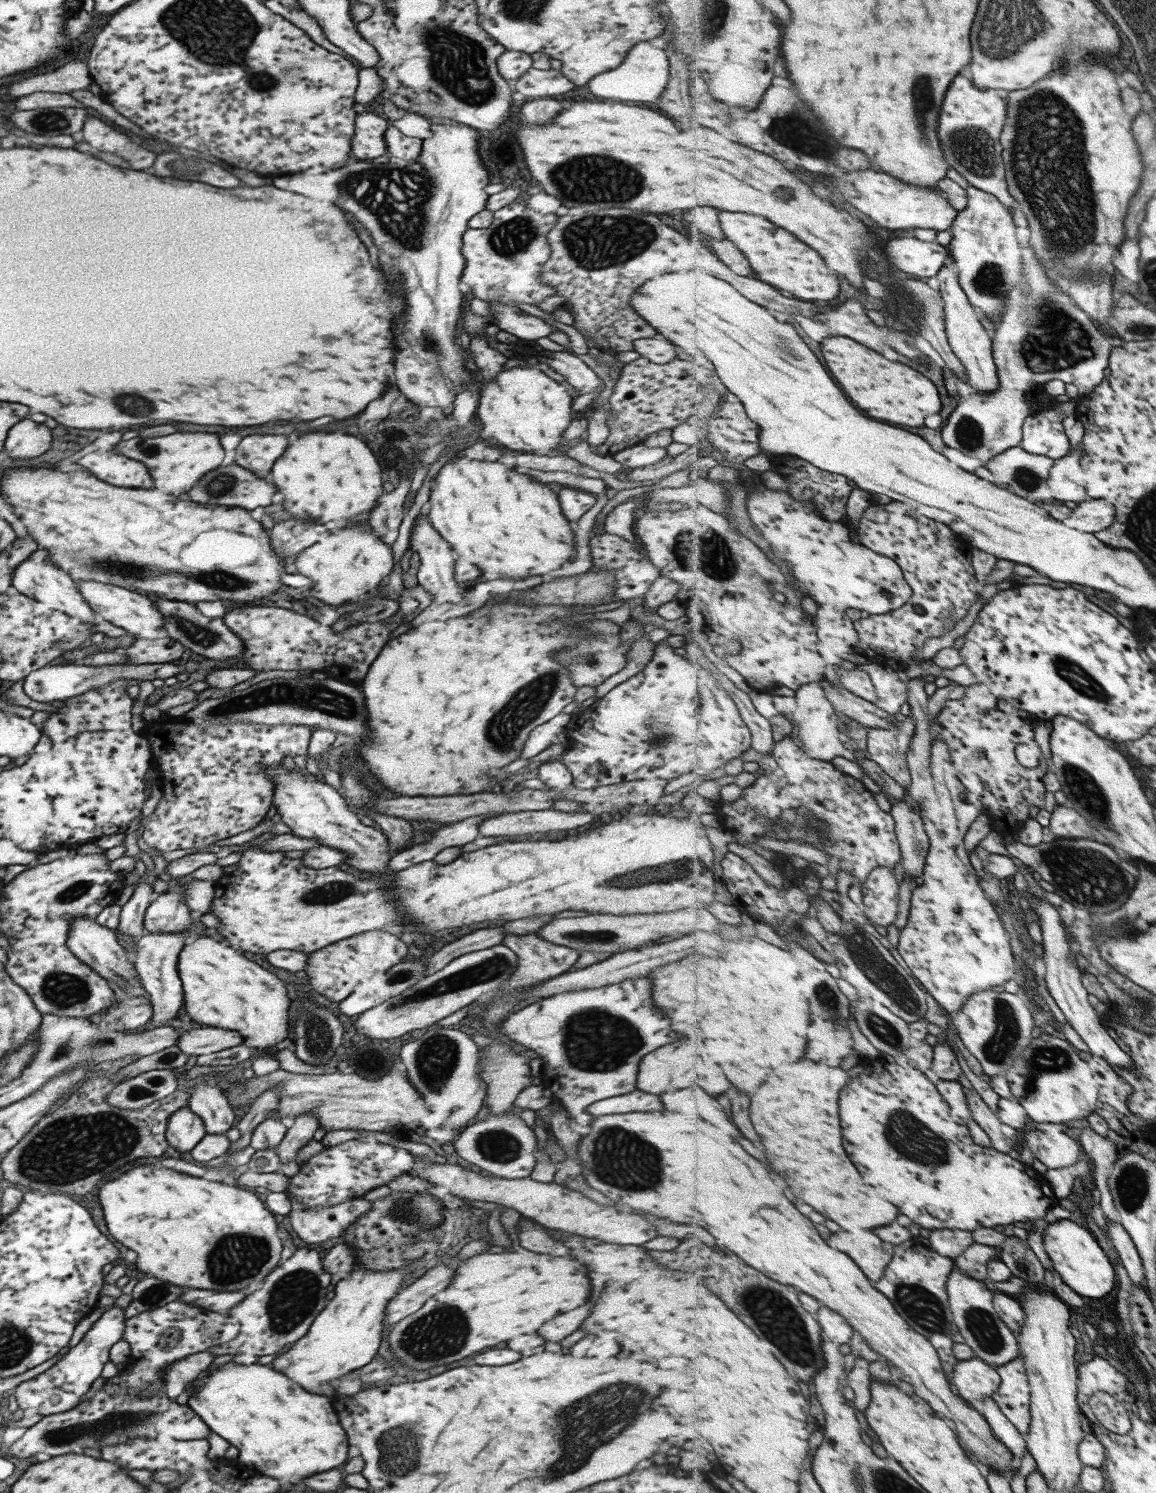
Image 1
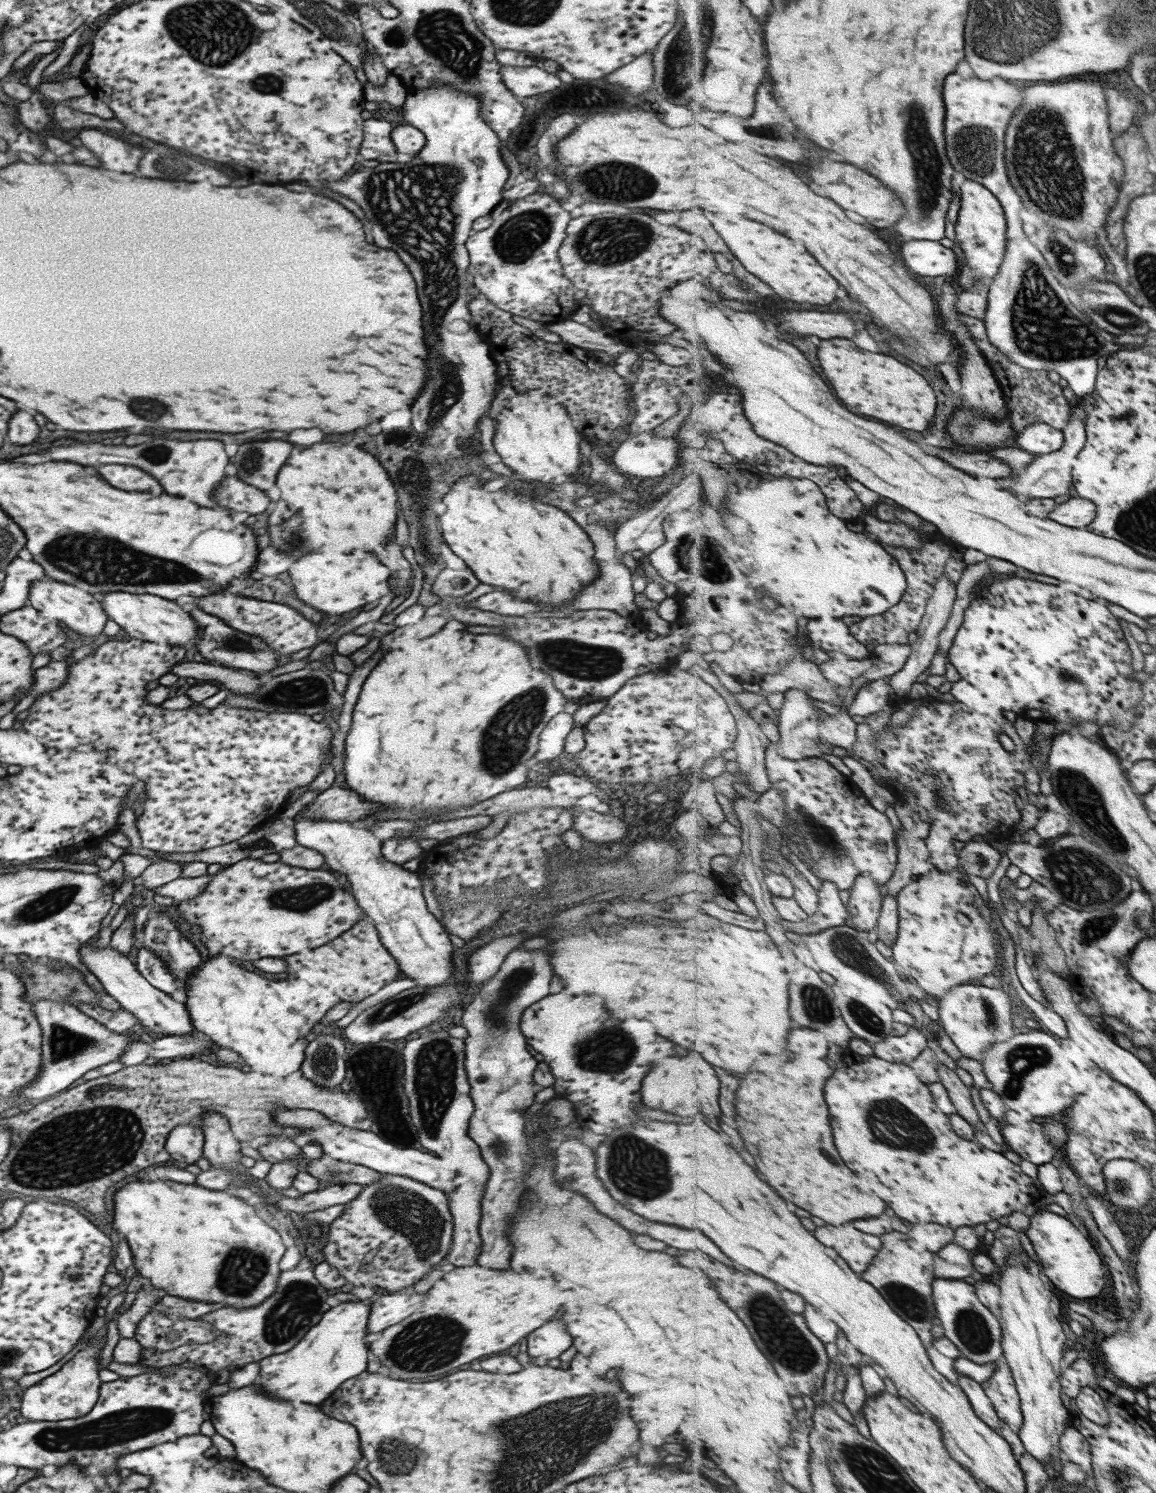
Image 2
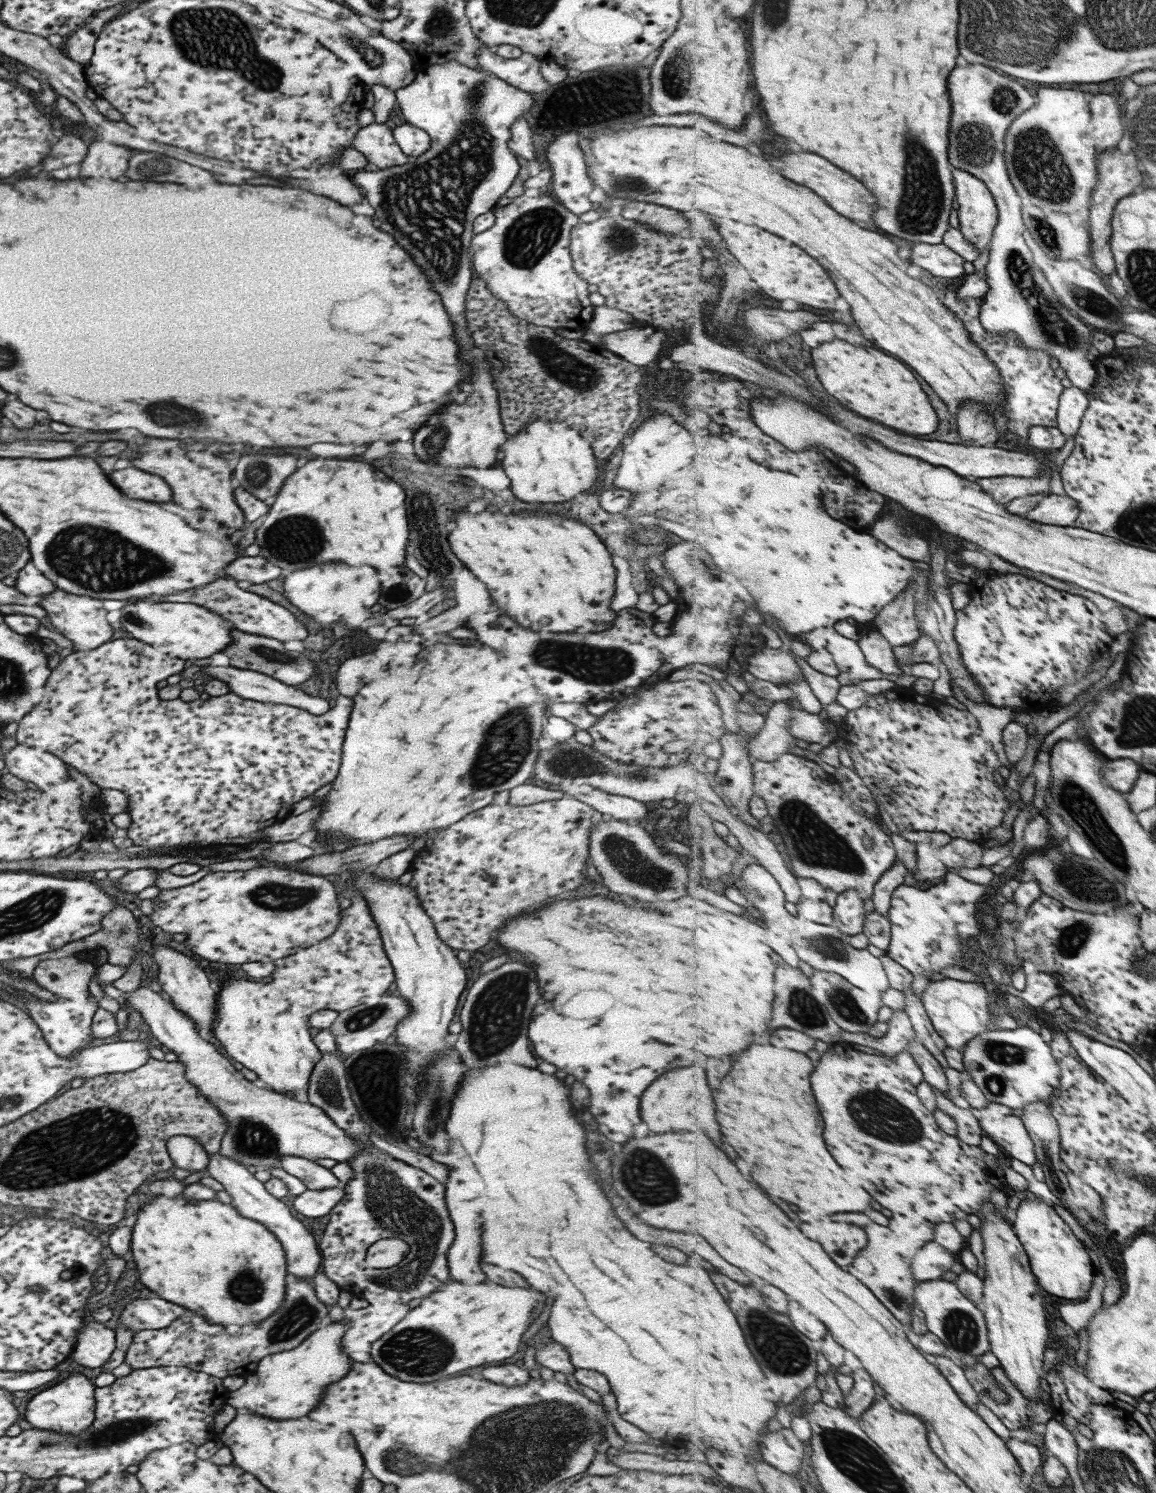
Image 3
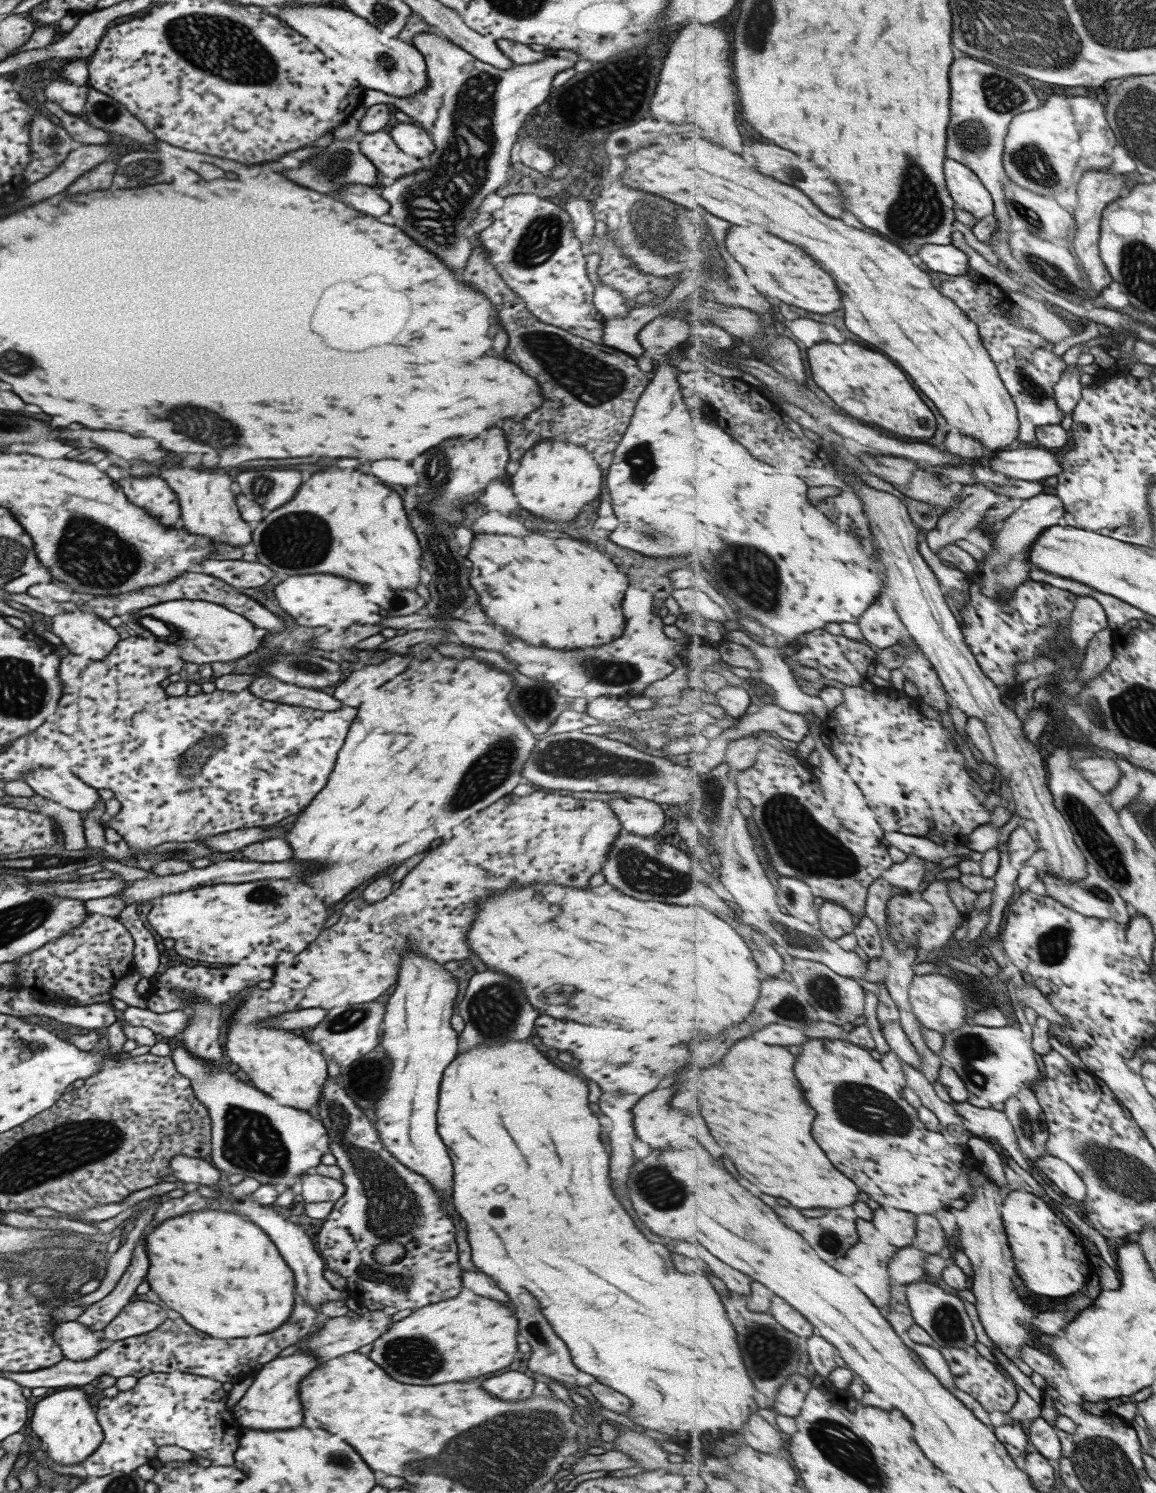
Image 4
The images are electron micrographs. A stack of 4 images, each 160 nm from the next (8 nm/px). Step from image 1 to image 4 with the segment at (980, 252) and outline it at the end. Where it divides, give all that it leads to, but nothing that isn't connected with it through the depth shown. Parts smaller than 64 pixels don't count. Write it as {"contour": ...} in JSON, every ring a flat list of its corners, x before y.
{"contour":[[947,157,945,163,947,186,954,201,978,220,994,214,994,197,986,185,966,164]]}

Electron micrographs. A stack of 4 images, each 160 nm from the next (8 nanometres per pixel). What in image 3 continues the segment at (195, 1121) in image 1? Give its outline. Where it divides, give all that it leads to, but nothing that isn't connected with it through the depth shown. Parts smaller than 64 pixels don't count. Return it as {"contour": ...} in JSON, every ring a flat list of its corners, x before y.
{"contour":[[172,1136,166,1140,166,1151,177,1168,191,1172,206,1169,208,1155,192,1136]]}

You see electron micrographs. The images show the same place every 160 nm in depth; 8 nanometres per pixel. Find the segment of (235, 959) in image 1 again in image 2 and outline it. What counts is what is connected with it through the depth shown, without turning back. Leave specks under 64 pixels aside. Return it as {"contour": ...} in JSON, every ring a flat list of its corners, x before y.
{"contour":[[360,919,349,930,315,948,313,952,287,956,287,978,283,980,283,984,281,980,259,976,259,972,247,972,245,968,231,966,231,962,227,964,227,960,227,956,210,956,208,964,202,964,189,976,184,992,188,997,186,1010,193,1029,203,1033,217,1046,239,1053,252,1072,279,1079,301,1076,300,1064,304,1057,303,1050,308,1043,304,1036,329,1008,340,1003,358,1003,361,998,367,998,385,984,393,982,399,973,395,959,381,946,376,928,366,919]]}

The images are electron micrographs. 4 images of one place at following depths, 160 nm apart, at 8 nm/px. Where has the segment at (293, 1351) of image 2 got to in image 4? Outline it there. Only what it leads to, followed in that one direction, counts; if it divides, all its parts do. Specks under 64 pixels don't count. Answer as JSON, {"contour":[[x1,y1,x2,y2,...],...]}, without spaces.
{"contour":[[297,1351,289,1356,275,1357,269,1362,259,1366,259,1372,252,1377,251,1385,231,1408,235,1421,241,1429,287,1430,301,1424,301,1404,297,1396,299,1382,314,1368,318,1367,321,1360,307,1351]]}

